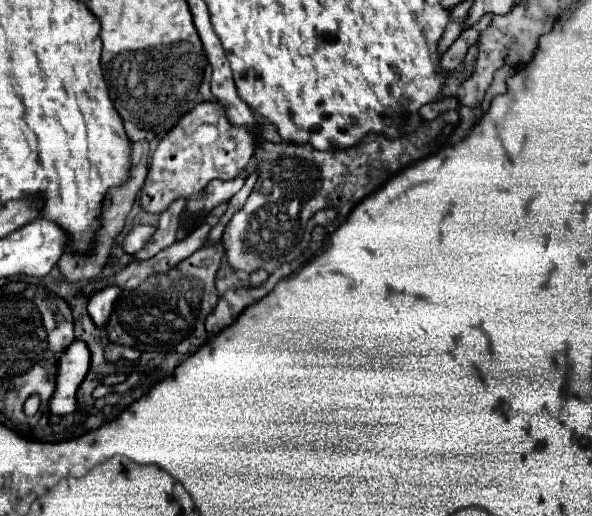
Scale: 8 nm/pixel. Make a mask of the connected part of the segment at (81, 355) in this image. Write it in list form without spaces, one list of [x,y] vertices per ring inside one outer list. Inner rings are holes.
[[[75,340],[58,359],[55,391],[49,400],[51,414],[65,416],[75,410],[75,394],[89,372],[91,354],[85,342]]]

